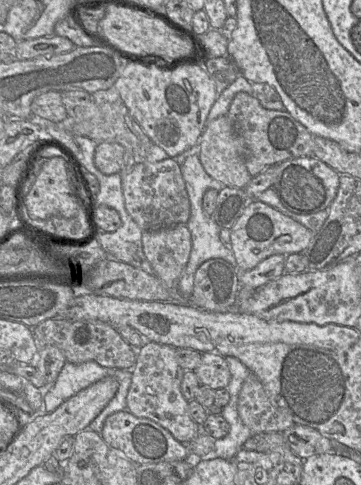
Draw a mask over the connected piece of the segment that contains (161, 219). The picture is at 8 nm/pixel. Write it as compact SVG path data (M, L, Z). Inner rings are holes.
M174 158L159 162L139 162L122 181L124 205L143 231L186 225L190 217L190 201L182 177L181 166Z

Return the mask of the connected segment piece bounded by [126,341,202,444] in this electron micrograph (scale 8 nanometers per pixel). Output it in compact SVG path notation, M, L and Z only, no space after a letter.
M144 341L137 349L137 359L132 368L132 380L126 397L126 410L138 418L148 418L168 430L182 444L188 444L201 431L189 415L189 402L181 392L185 370L176 358L176 348L153 341Z

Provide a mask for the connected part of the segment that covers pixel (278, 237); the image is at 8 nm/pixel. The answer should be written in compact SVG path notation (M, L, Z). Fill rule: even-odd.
M251 199L230 228L230 248L235 256L237 268L247 271L271 255L302 252L309 245L314 233L316 232L312 232L270 205Z

